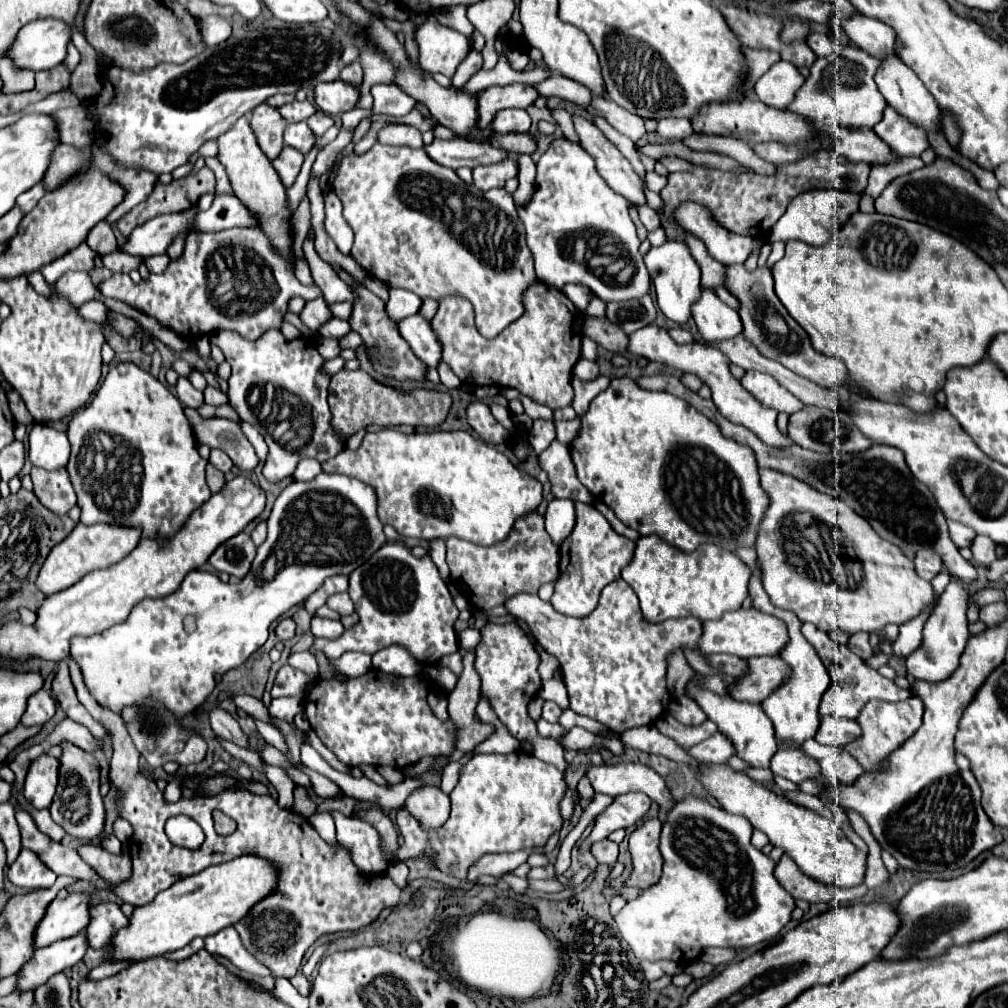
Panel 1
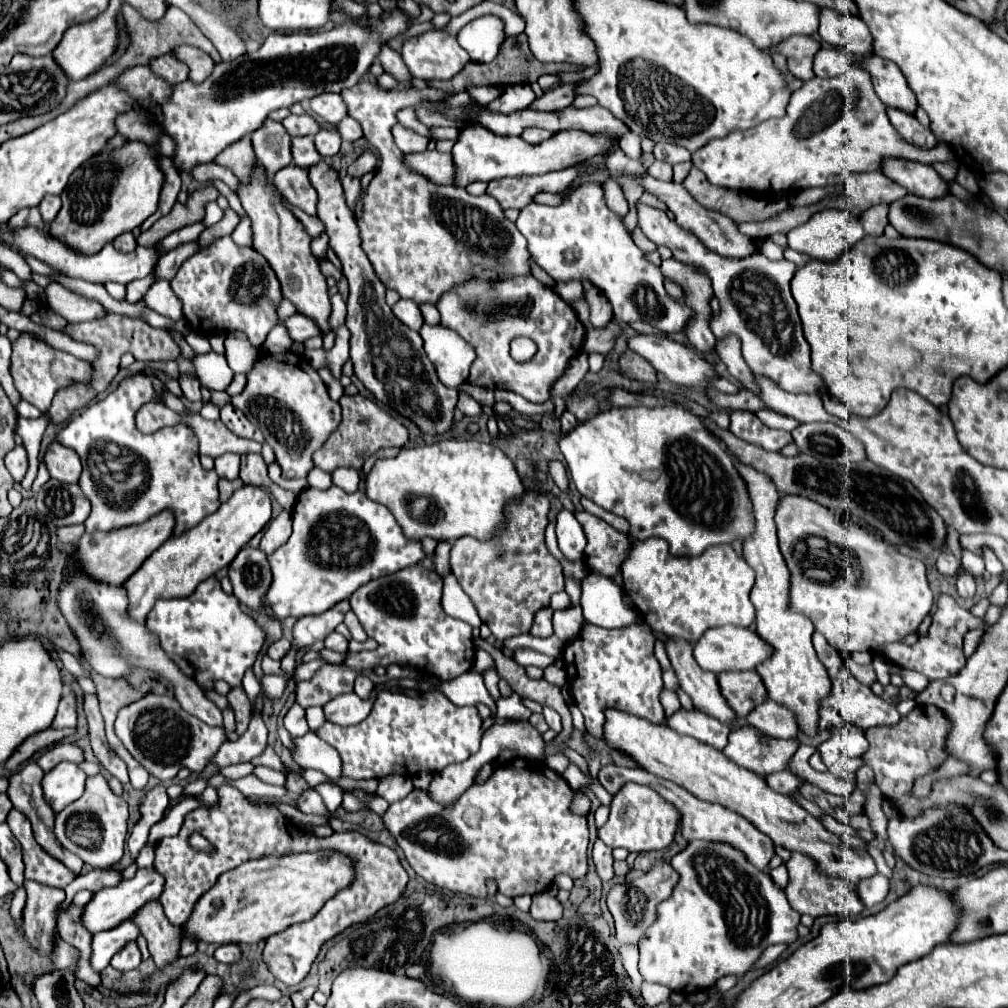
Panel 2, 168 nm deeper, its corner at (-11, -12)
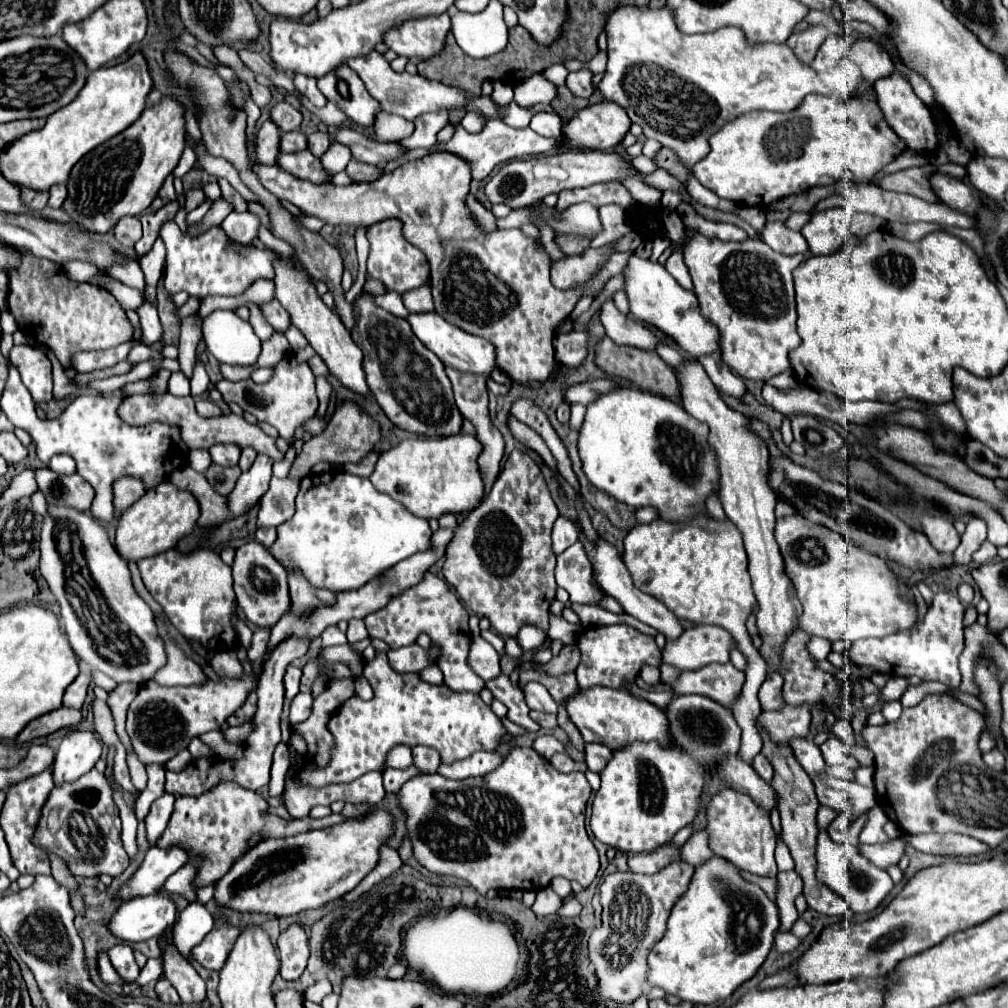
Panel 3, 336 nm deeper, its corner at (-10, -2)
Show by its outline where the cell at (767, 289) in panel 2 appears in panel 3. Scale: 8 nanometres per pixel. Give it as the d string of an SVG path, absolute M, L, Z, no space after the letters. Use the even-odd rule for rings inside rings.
M695 235L683 249L685 263L693 277L693 293L699 299L701 313L717 325L721 333L721 347L725 363L745 379L761 379L791 369L789 349L795 349L801 339L795 329L795 289L793 289L793 271L805 259L805 255L781 255L773 251L767 243L745 239L741 243L725 243L719 239L709 239L705 235Z

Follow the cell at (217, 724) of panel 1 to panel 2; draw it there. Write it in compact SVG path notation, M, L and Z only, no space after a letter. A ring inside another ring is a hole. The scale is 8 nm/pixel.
M70 573L66 581L60 583L58 605L64 613L70 629L74 631L76 639L80 641L82 653L86 661L104 677L122 677L130 671L130 667L144 667L154 673L160 673L174 685L174 695L182 709L200 721L222 727L222 711L202 693L198 685L190 677L186 677L158 647L158 639L146 629L144 623L134 623L126 615L126 591L122 587L110 587L102 583L94 583L92 579Z

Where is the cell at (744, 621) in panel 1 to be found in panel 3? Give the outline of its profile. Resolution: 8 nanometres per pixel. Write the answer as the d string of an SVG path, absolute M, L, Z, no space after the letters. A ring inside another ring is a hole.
M697 625L683 631L661 649L661 663L679 671L695 671L709 663L727 663L733 637L717 625Z

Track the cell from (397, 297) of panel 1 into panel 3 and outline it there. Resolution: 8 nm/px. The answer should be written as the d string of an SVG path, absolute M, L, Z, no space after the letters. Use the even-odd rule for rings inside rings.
M385 291L383 295L373 297L373 301L375 301L381 309L385 309L385 311L397 315L397 317L407 317L407 315L409 315L409 311L405 309L405 305L403 305L403 301L401 301L401 295L397 295L395 291Z

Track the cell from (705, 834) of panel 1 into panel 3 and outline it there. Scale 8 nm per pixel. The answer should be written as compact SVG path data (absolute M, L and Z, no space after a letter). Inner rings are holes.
M713 857L705 865L695 869L693 881L687 893L677 901L667 921L665 937L653 947L649 955L649 987L661 987L665 993L691 1003L715 1003L727 999L739 985L751 979L763 965L779 927L779 909L763 893L759 885L747 883L735 865L721 857Z

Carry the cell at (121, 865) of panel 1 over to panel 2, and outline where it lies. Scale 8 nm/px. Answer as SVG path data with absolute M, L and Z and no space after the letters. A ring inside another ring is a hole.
M148 901L138 913L134 913L132 921L146 937L156 967L164 967L166 963L178 959L180 929L164 917L162 905L158 901Z

